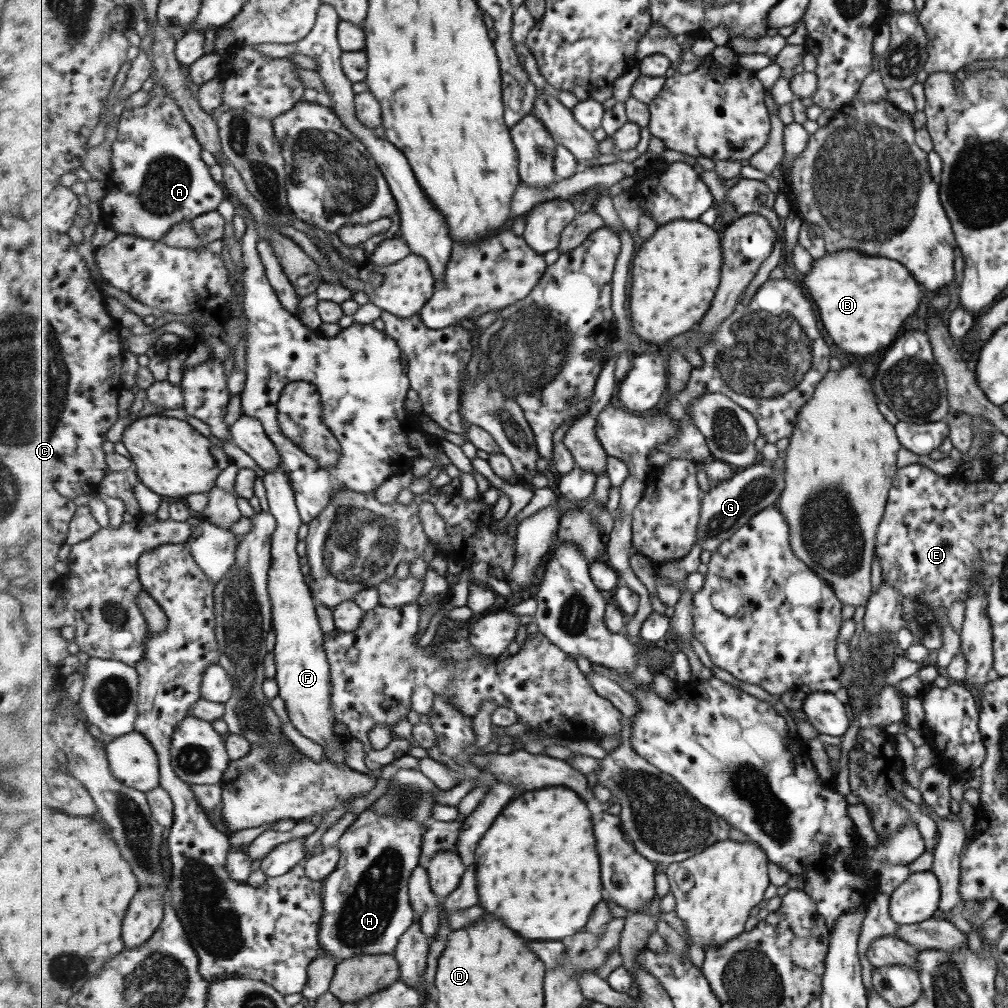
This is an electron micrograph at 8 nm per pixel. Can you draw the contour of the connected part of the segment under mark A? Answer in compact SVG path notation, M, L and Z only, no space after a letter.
M153 72L152 79L152 99L142 107L127 109L120 114L118 137L112 144L113 168L109 174L111 184L108 186L110 192L100 205L102 222L117 234L133 234L144 239L161 241L176 224L192 222L199 216L218 211L229 196L225 185L213 180L209 166L201 160L202 144L178 100L167 92L157 72Z

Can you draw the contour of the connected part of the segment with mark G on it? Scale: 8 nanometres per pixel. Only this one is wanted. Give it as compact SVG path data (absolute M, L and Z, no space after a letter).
M760 461L751 467L747 467L743 472L739 472L725 482L711 485L708 493L703 494L702 511L700 512L700 521L697 529L697 546L705 551L717 551L725 540L731 539L738 530L743 526L749 524L751 518L758 512L765 510L769 506L777 506L778 498L786 489L786 464L770 464Z

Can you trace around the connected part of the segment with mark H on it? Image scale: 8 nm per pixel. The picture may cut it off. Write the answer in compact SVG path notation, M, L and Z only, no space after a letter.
M372 808L356 816L355 822L338 840L337 847L342 852L342 858L337 870L323 880L324 915L319 935L321 954L329 955L338 963L362 955L394 955L402 936L415 923L416 912L411 903L409 884L413 871L420 865L426 826L412 818L397 820L394 813L392 816L379 816Z

